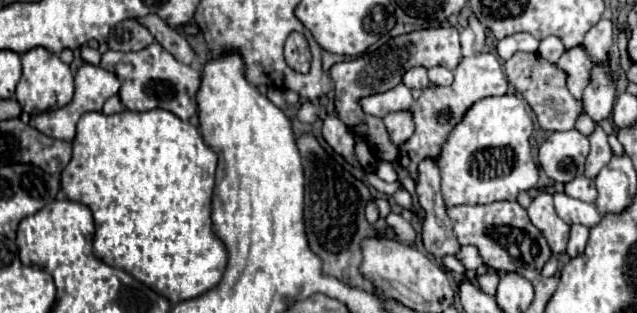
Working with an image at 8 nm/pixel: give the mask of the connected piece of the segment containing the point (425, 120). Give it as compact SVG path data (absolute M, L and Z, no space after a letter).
M476 54L470 58L462 58L458 68L454 70L454 82L450 86L428 86L414 102L412 112L414 112L416 130L412 138L398 148L396 162L410 172L412 180L416 180L416 164L420 164L424 156L436 156L436 160L440 158L440 148L444 146L444 140L448 140L448 132L452 132L452 128L460 124L464 112L468 112L468 108L472 108L476 100L488 96L502 96L506 94L506 90L508 90L508 80L500 66L500 60L494 54Z

